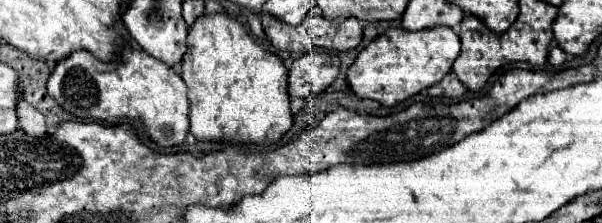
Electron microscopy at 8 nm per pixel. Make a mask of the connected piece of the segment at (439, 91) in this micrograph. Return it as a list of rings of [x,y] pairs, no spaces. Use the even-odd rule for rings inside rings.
[[[450,71],[442,81],[438,81],[436,85],[432,85],[428,89],[428,93],[434,95],[434,97],[452,97],[452,99],[458,99],[458,97],[462,97],[466,93],[466,87]]]

